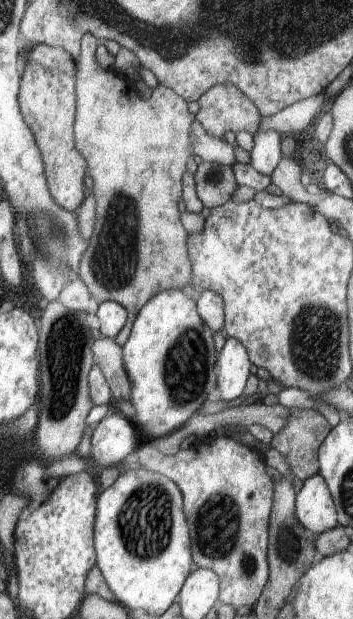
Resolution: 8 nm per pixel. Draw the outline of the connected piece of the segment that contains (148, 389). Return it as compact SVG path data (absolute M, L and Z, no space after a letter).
M181 290L161 291L136 315L121 352L130 382L129 402L135 410L130 421L141 440L150 442L176 431L202 406L216 382L214 346L212 332L199 316L198 306Z

